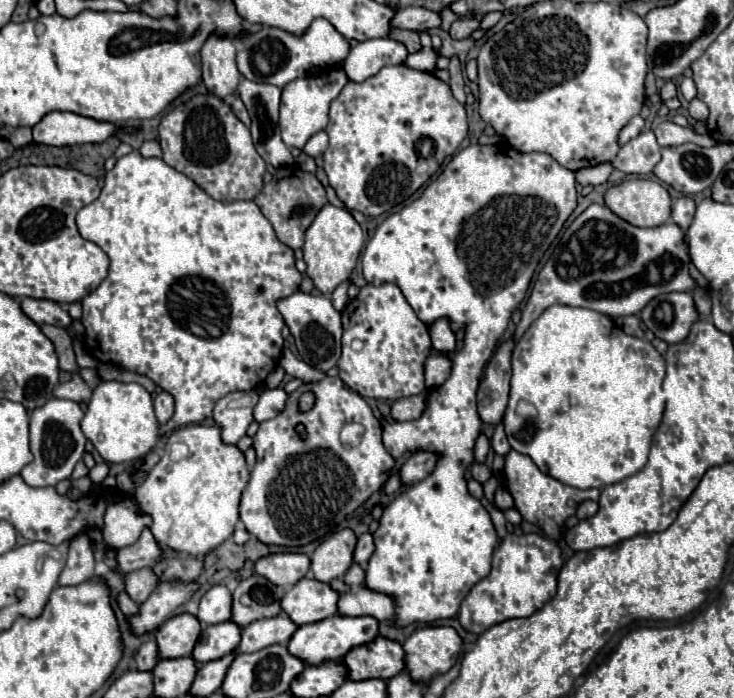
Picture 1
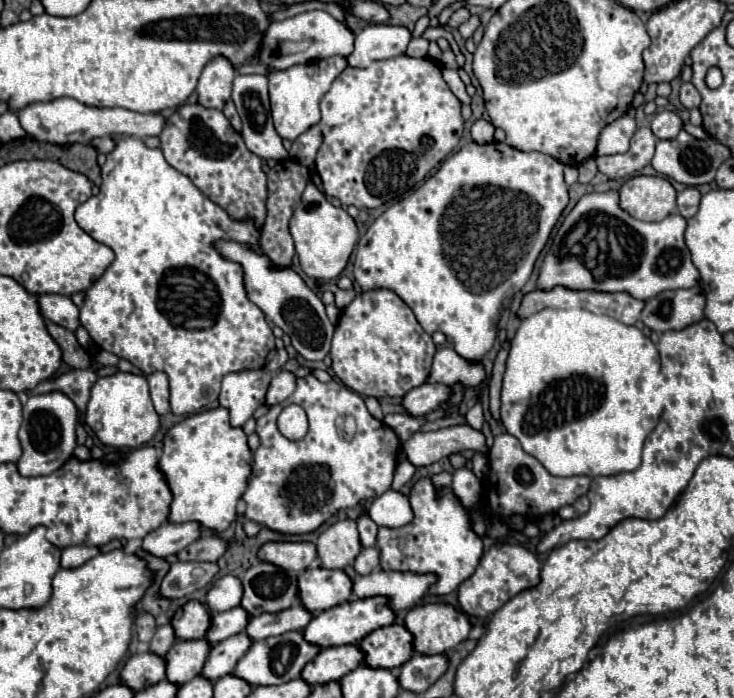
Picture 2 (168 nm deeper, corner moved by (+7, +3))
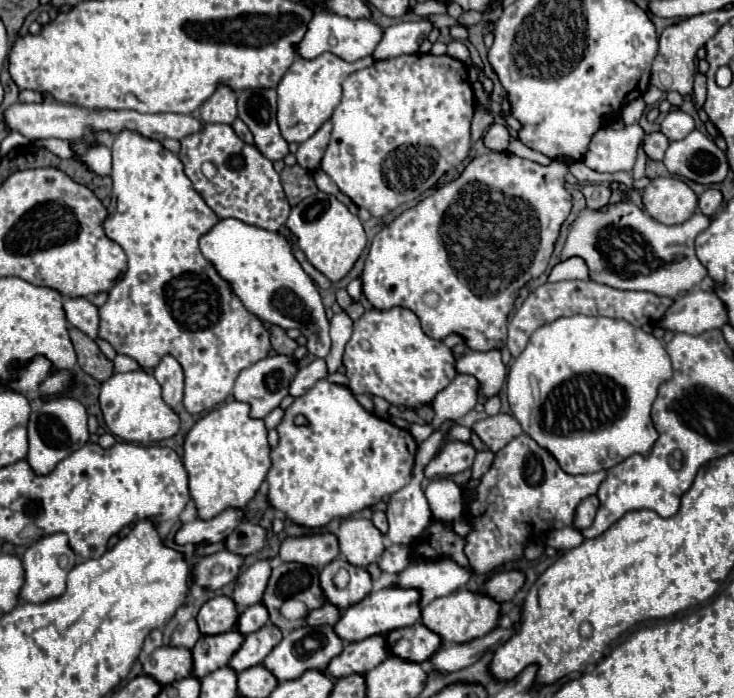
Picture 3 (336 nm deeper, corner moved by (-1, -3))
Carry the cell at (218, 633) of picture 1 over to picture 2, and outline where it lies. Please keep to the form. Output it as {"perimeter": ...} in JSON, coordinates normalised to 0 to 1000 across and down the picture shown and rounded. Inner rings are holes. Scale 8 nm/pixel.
{"perimeter":[[[322,868],[308,877],[297,877],[289,883],[289,897],[286,897],[281,914],[286,923],[308,917],[308,914],[335,903],[338,888],[341,888],[341,880],[330,868]]]}

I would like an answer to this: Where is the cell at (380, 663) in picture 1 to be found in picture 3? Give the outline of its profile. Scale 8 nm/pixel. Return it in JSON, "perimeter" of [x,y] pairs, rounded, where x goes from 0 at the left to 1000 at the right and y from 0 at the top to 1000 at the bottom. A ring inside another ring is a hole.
{"perimeter":[[[561,894],[526,908],[529,934],[553,948],[578,948],[599,926],[599,911],[575,894]]]}

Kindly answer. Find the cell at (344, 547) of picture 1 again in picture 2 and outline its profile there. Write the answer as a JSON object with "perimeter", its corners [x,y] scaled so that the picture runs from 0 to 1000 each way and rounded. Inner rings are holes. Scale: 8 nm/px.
{"perimeter":[[[460,745],[458,751],[452,751],[436,765],[431,785],[439,811],[450,817],[480,808],[493,788],[485,745]]]}

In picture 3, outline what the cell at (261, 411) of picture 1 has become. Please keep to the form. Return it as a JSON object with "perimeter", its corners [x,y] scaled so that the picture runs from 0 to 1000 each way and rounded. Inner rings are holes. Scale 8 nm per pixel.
{"perimeter":[[[431,513],[425,521],[414,524],[406,530],[406,536],[401,539],[398,550],[395,550],[395,567],[406,570],[411,564],[417,564],[433,544],[444,542],[444,519],[439,513]]]}

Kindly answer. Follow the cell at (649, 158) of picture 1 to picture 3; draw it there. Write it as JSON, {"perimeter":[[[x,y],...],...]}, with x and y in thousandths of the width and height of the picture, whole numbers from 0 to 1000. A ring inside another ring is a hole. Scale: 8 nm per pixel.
{"perimeter":[[[888,189],[877,198],[877,218],[886,229],[902,229],[913,201],[902,189]]]}

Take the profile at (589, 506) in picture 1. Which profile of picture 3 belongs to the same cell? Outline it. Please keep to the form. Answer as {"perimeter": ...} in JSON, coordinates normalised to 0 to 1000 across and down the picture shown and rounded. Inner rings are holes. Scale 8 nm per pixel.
{"perimeter":[[[801,711],[798,716],[793,716],[790,725],[785,728],[785,739],[782,739],[779,756],[785,756],[785,759],[801,756],[807,751],[809,739],[812,739],[812,731],[815,731],[815,713],[812,711]]]}

